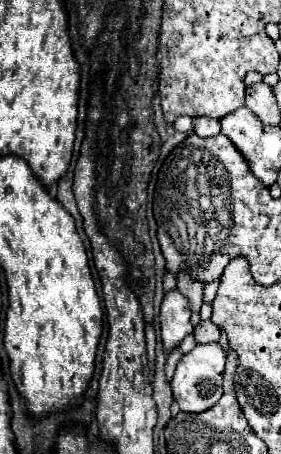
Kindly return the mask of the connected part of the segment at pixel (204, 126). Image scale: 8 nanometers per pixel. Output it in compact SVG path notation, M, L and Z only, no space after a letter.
M195 117L193 119L193 125L195 125L195 133L199 137L213 137L219 133L219 121L215 119L207 119L207 117Z

